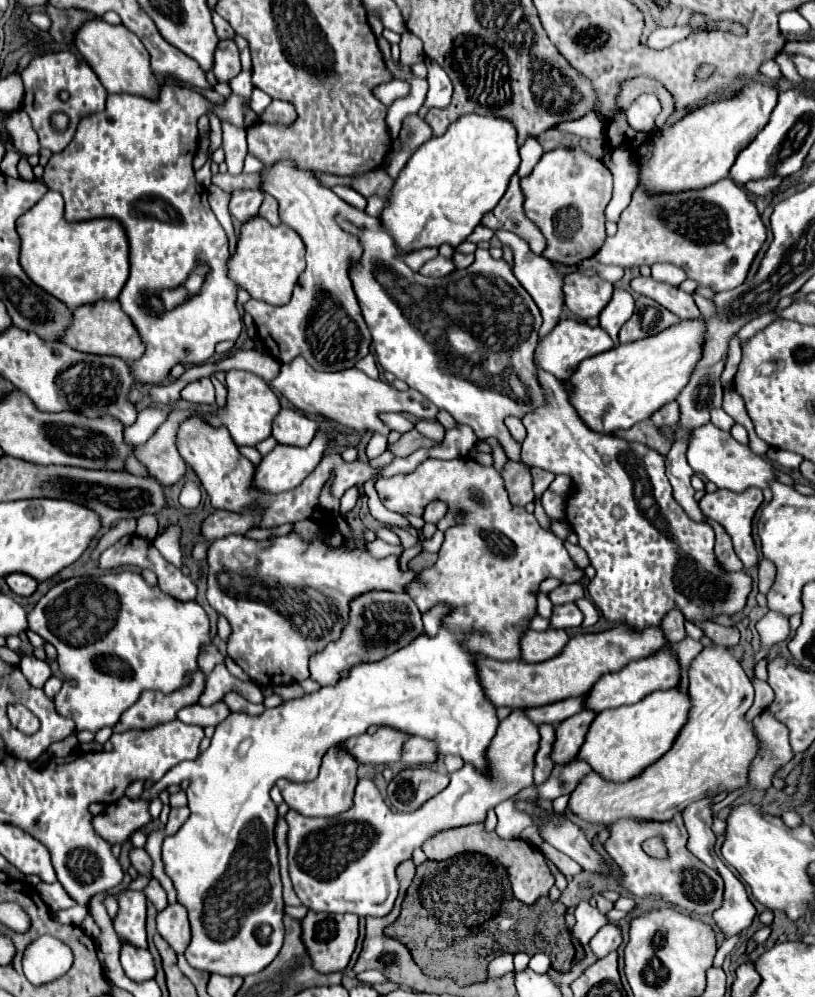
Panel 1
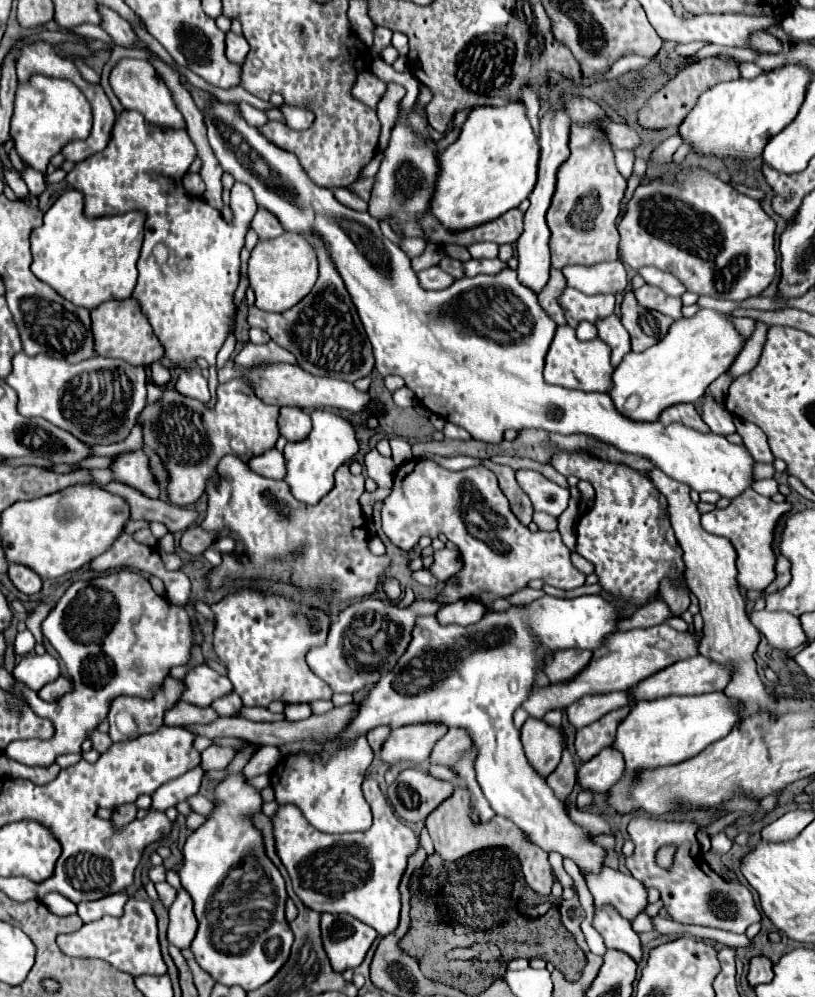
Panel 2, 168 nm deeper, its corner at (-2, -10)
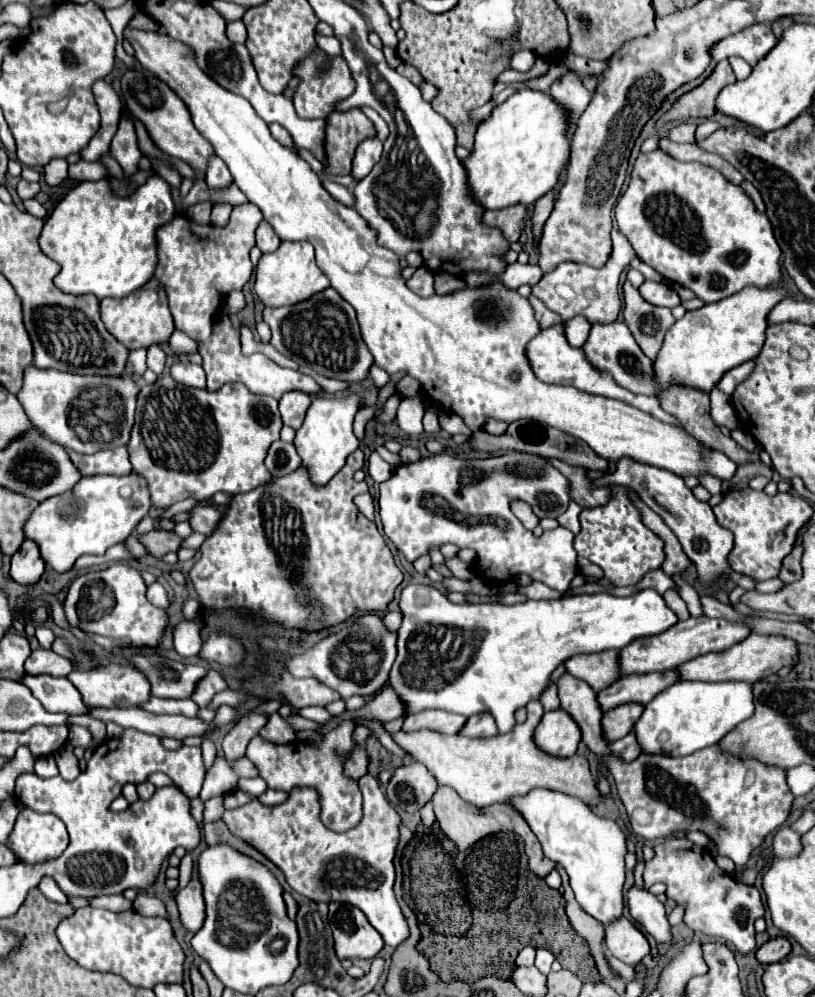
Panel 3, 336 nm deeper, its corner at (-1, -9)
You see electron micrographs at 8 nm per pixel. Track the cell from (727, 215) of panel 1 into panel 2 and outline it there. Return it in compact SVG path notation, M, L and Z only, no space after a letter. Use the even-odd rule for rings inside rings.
M688 170L676 176L664 174L656 178L652 184L636 188L632 200L628 202L628 212L618 226L620 232L618 250L620 260L634 270L654 266L674 274L688 288L688 292L720 300L742 302L746 298L758 296L774 278L776 272L774 230L776 230L774 220L762 210L758 200L740 194L730 184L724 184L706 170Z

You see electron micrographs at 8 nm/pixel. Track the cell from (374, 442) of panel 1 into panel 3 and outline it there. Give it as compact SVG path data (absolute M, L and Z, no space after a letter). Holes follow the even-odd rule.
M377 451L371 453L371 457L368 459L368 472L374 482L381 484L383 481L390 479L394 472L394 467L391 467L387 461L381 459L381 455Z

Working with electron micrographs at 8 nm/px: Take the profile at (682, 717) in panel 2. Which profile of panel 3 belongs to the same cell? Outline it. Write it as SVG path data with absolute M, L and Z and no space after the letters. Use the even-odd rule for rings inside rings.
M677 681L651 703L645 705L641 719L635 723L637 741L645 753L663 755L691 755L705 747L719 743L733 727L749 719L755 711L753 683L745 681Z

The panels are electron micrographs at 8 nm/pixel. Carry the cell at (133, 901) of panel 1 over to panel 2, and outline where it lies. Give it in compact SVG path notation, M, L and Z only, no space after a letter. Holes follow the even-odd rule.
M130 898L126 902L124 914L120 918L104 916L100 920L84 924L74 934L58 936L58 946L68 956L86 956L86 958L102 958L110 962L114 968L128 972L132 976L140 974L164 974L166 964L160 954L158 944L158 928L156 928L156 916L152 912L150 902Z

